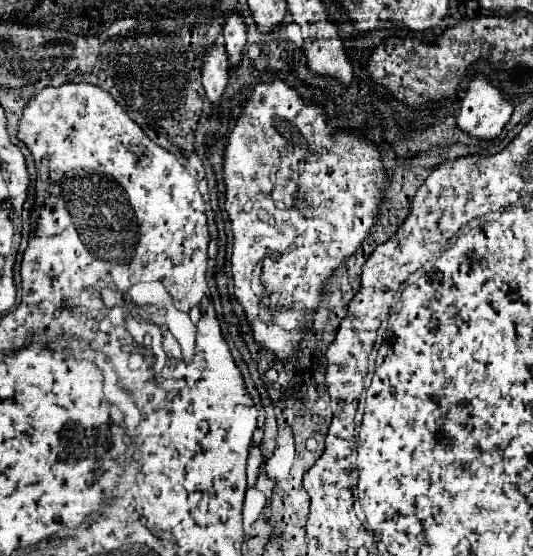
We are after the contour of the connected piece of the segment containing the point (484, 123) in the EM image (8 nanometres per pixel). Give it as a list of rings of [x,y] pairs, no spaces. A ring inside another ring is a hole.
[[[479,72],[469,80],[457,124],[461,130],[477,138],[491,140],[499,136],[503,126],[509,122],[513,108],[515,100],[507,98],[495,84],[491,84],[485,72]]]

